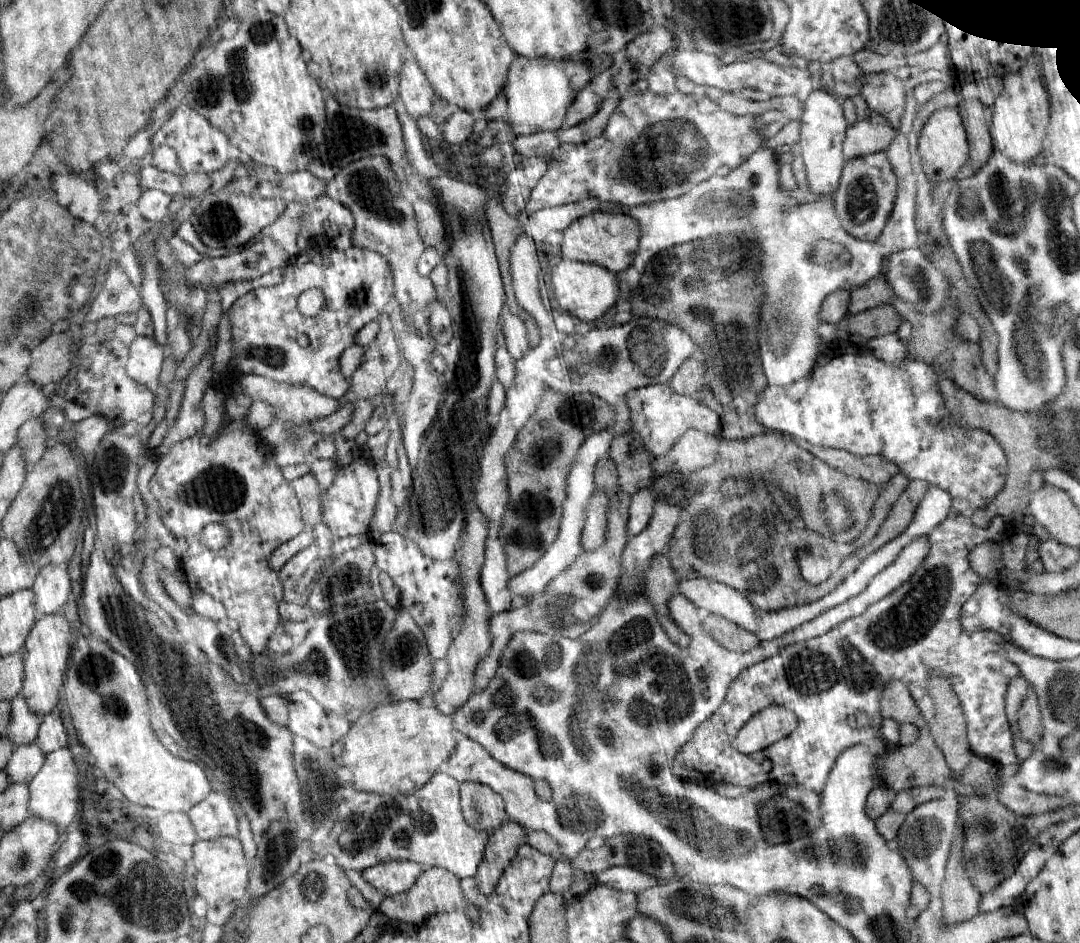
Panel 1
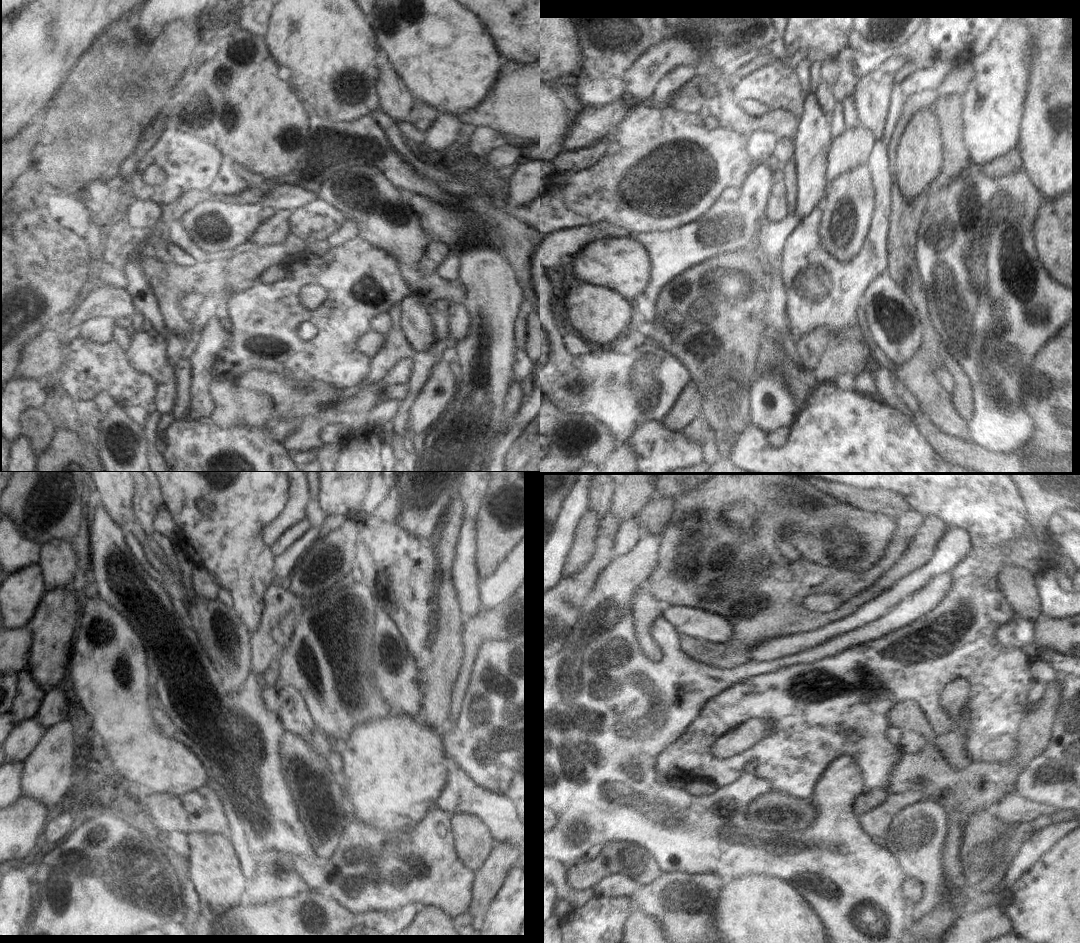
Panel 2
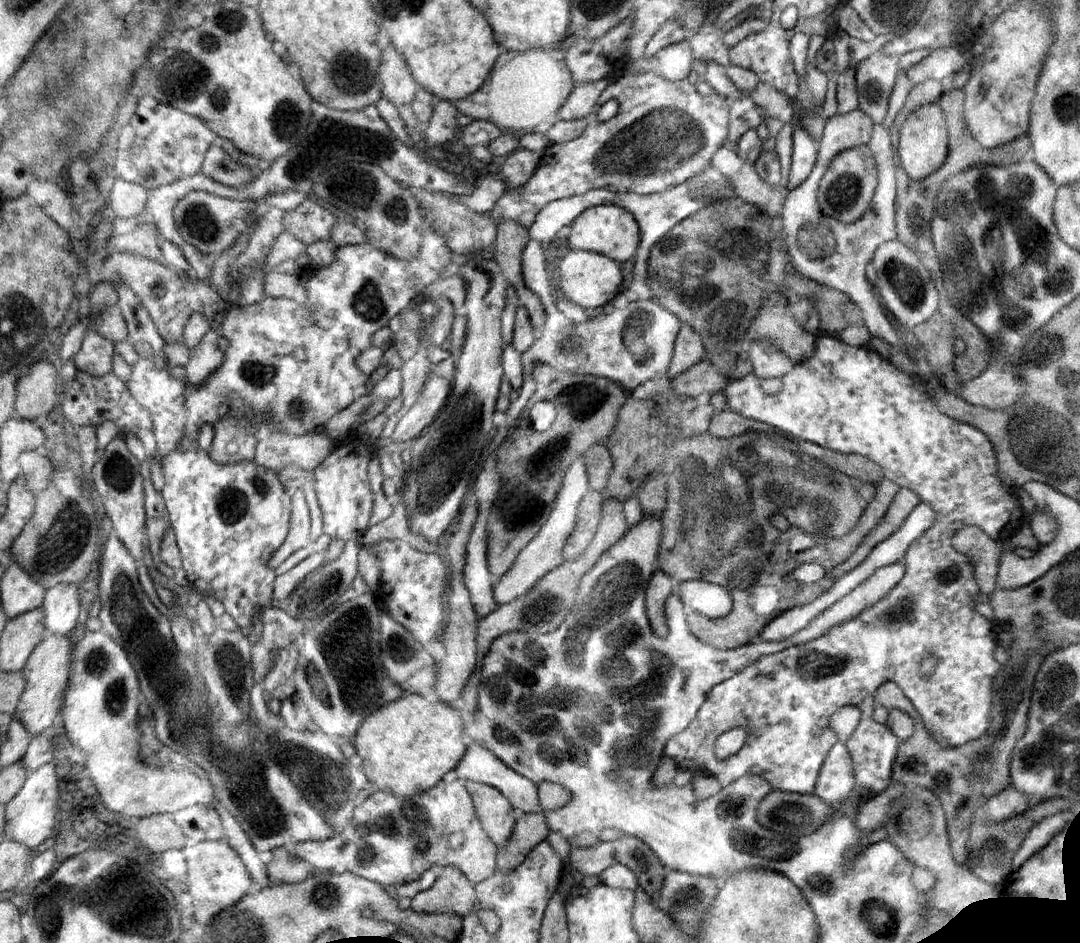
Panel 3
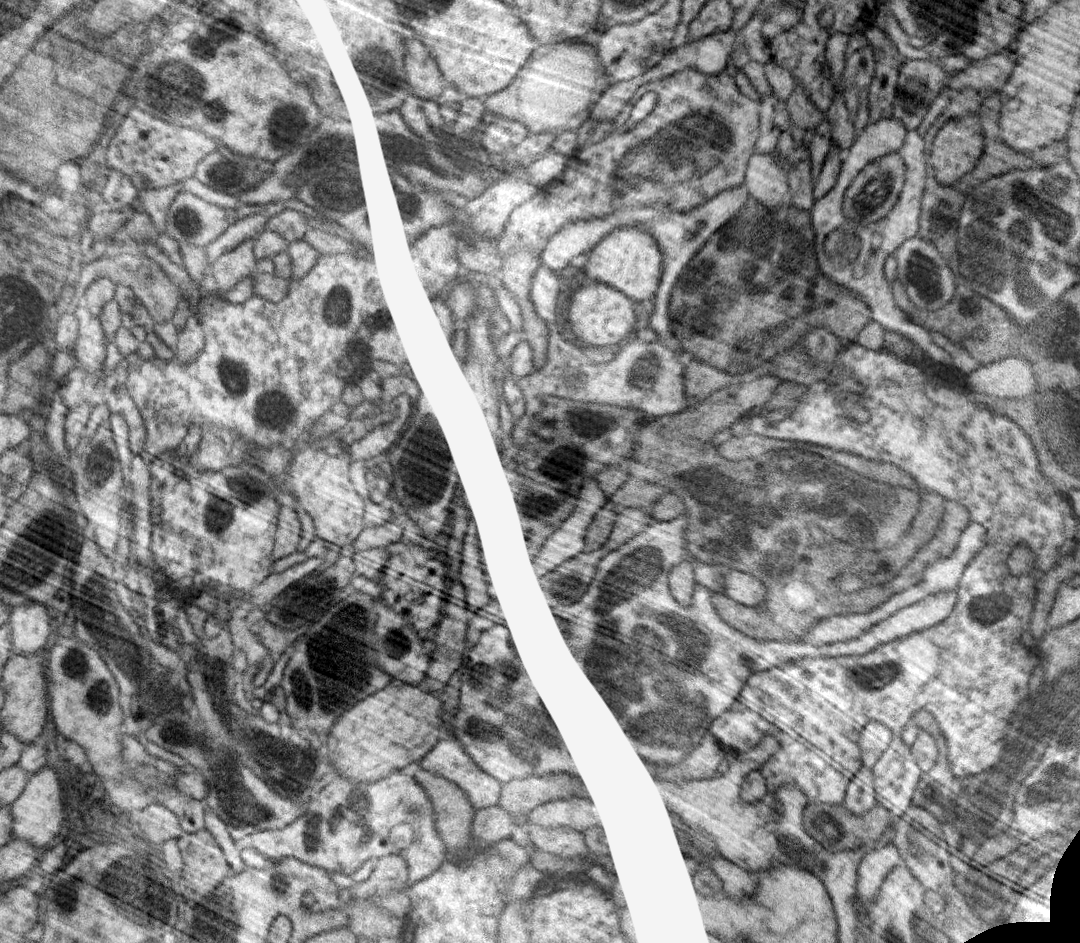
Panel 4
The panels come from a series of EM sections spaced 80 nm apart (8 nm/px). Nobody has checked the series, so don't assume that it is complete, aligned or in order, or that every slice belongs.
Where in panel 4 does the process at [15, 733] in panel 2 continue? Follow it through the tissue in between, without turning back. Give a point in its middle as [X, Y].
[7, 785]

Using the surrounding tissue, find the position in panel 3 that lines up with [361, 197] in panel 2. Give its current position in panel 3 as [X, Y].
[363, 197]

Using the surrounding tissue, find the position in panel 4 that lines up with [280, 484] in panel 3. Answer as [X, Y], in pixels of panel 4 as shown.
[265, 486]

